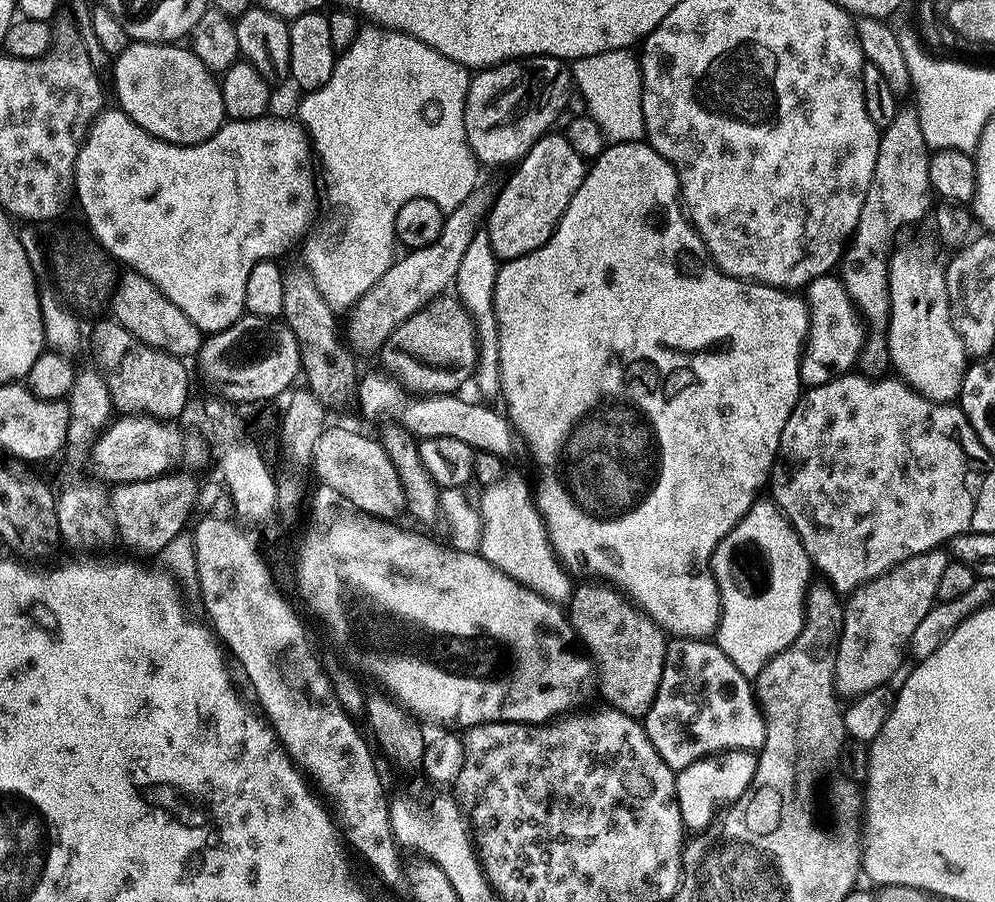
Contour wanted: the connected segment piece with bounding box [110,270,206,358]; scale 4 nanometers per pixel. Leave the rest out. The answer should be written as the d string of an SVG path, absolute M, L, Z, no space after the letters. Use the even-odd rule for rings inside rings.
M131 270L123 274L125 276L118 281L110 302L110 311L113 312L111 315L116 323L130 330L130 334L134 334L134 338L138 338L138 342L146 346L157 348L171 356L195 357L206 339L205 333L194 326L194 322L190 322L190 318L186 318L186 314L182 314L182 310L178 310L178 306L174 306L174 302L170 302L170 298L166 298L166 294L162 294L162 290L154 286L154 282Z

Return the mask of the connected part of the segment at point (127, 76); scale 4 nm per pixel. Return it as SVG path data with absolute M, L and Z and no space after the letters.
M129 43L120 56L115 57L110 84L116 87L119 111L126 113L132 121L151 136L171 144L201 144L226 123L224 103L217 77L195 54L191 47L171 44Z

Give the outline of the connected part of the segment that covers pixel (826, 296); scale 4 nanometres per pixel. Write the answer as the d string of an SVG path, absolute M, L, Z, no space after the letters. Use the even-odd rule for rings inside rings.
M839 275L814 278L806 286L807 292L808 335L804 338L800 354L800 382L805 389L822 386L836 376L851 373L857 367L862 347L862 328Z

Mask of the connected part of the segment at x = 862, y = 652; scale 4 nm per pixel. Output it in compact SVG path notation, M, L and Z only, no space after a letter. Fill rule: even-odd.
M933 550L923 552L914 558L906 558L906 562L895 564L889 572L883 572L873 580L868 580L864 585L847 597L844 606L844 625L840 640L836 643L836 665L834 678L836 690L841 697L860 697L868 691L883 689L883 684L895 674L904 660L904 652L909 651L914 629L918 622L926 618L932 605L937 603L938 582L942 582L942 574L950 563L947 551Z

